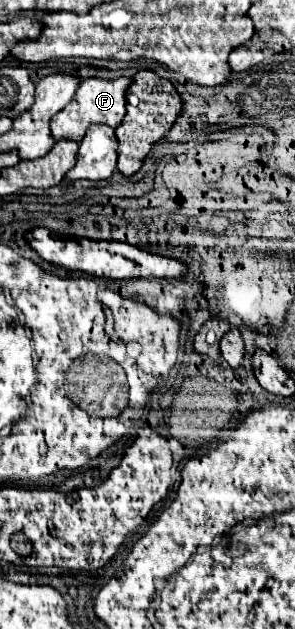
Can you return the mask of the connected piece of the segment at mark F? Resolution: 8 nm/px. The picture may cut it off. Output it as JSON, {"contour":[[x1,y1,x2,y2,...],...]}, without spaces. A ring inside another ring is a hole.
{"contour":[[87,79,79,85,73,101,61,109,61,113,57,113,57,117,53,117,51,121,51,133,53,133,53,139,55,141,61,141,61,139,69,139,69,141,81,141,87,127,93,125,93,123,103,123,103,125,109,125,109,127,117,127,121,125,123,121,123,115,125,115,125,91,127,87,131,85,129,83,131,79,115,79,115,81,101,81,101,79]]}

